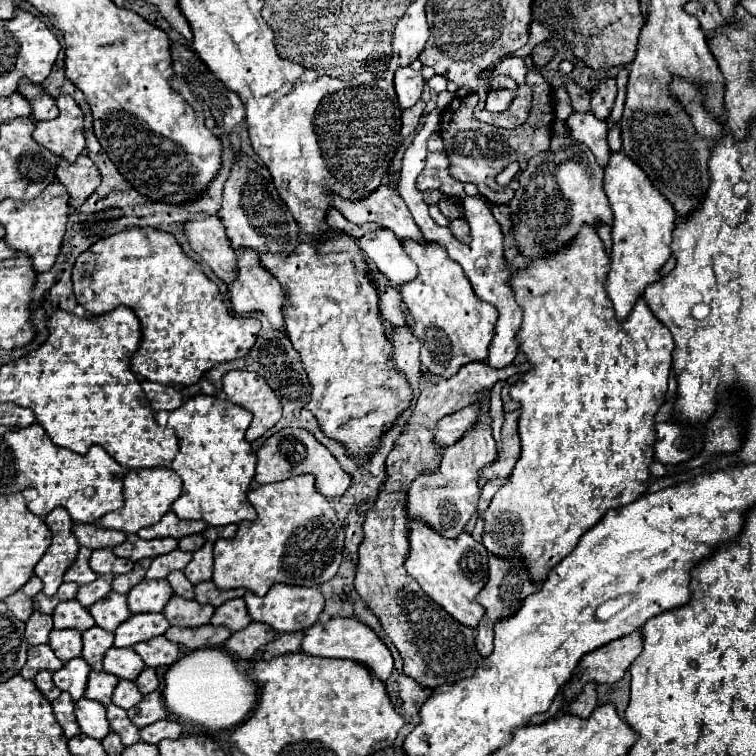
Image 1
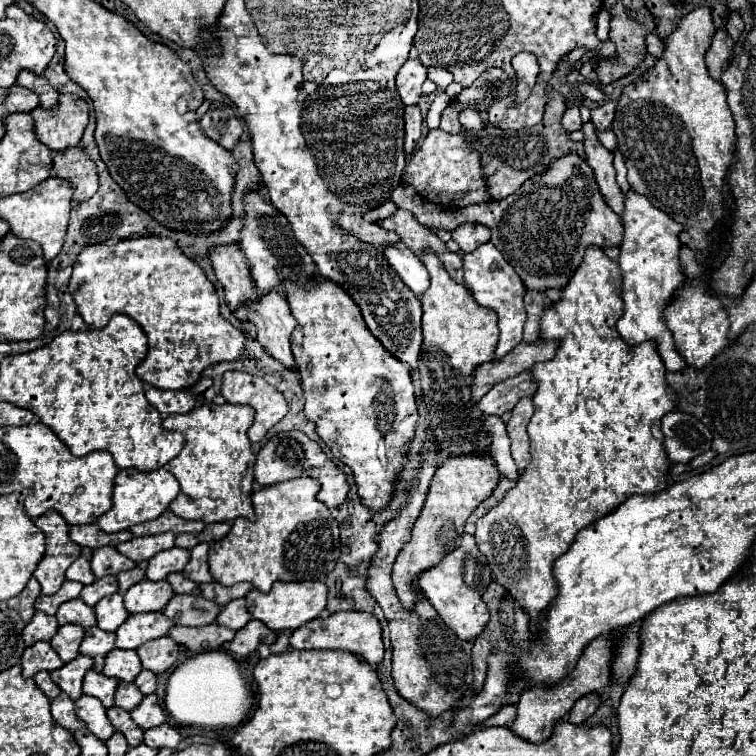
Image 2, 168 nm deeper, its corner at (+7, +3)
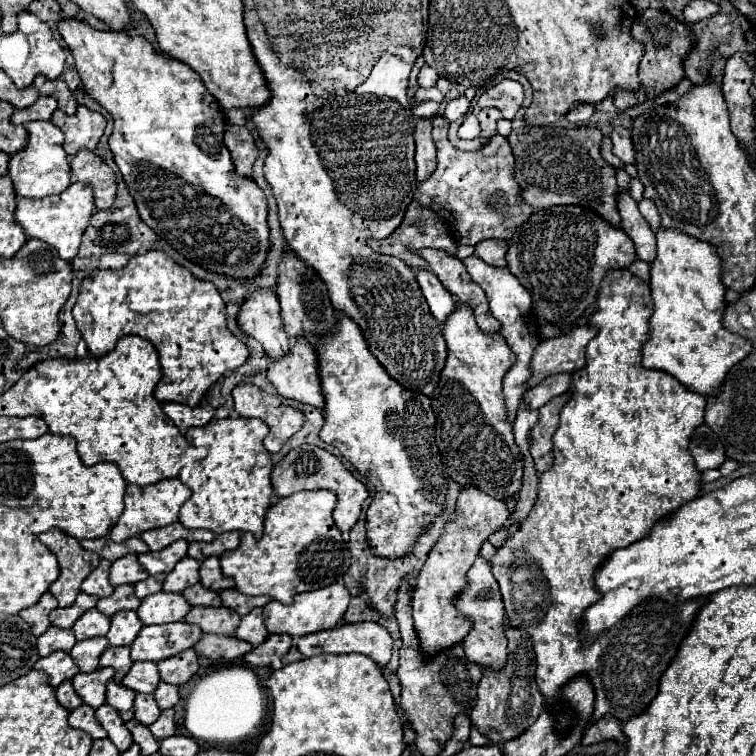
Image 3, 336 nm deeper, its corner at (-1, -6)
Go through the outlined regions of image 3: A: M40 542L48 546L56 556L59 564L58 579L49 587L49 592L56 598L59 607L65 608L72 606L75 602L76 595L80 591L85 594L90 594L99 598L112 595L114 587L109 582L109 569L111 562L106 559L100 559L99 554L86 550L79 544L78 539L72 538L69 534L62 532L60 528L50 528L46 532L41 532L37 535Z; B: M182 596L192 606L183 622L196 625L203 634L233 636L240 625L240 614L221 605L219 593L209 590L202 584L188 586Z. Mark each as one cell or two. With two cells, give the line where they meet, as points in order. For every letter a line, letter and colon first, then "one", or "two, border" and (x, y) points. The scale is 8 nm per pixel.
A: two, border (100, 559), (95, 568), (81, 582), (81, 590)
B: two, border (220, 605), (206, 605), (192, 606)

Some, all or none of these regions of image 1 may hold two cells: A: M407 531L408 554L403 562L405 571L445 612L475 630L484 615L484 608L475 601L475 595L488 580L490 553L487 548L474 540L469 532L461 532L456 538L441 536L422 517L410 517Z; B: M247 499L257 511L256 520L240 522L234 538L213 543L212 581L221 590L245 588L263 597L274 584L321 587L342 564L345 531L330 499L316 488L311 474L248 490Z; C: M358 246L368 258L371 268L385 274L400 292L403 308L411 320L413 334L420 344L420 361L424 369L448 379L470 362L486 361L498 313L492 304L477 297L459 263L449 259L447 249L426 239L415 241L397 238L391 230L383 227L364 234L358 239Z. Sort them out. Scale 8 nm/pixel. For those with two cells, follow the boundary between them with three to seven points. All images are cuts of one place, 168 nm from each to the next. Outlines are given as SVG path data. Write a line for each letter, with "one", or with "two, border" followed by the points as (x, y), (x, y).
A: one
B: one
C: two, border (401, 239), (402, 250), (414, 263), (417, 271), (413, 277), (402, 281), (397, 287)

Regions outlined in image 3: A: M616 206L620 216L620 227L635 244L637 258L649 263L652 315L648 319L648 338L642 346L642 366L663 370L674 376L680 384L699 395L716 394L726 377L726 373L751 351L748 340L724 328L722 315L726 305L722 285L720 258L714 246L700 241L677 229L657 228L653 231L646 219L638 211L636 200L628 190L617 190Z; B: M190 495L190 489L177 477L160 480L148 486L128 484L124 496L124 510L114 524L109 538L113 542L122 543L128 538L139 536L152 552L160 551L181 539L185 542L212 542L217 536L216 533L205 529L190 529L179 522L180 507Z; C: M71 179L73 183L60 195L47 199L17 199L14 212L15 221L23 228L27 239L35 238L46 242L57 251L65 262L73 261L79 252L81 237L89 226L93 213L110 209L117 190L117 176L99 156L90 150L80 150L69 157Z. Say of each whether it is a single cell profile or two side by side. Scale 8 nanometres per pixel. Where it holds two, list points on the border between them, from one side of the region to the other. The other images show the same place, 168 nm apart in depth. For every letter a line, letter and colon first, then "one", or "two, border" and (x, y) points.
A: two, border (655, 231), (656, 251), (653, 260), (648, 262)
B: two, border (178, 521), (173, 521), (161, 527), (147, 529), (138, 535)
C: two, border (73, 183), (80, 181), (91, 187), (93, 203), (98, 209)

